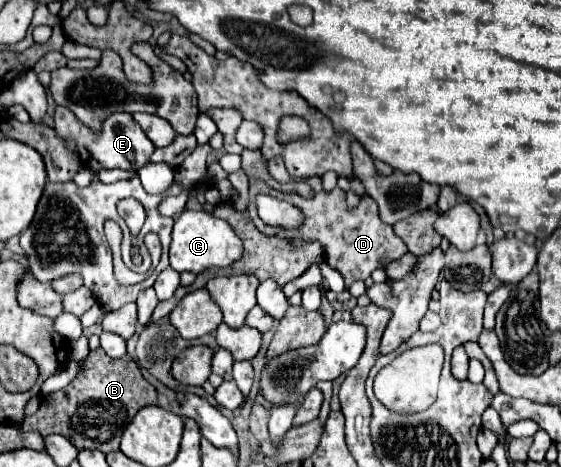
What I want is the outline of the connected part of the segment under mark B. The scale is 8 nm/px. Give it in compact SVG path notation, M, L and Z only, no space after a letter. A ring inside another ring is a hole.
M101 348L91 350L89 356L79 362L79 374L59 392L41 398L41 406L33 416L23 420L23 430L35 430L43 438L49 434L61 434L73 442L79 450L119 450L119 440L127 424L137 410L149 404L157 404L157 390L143 378L139 366L131 358L109 358Z

